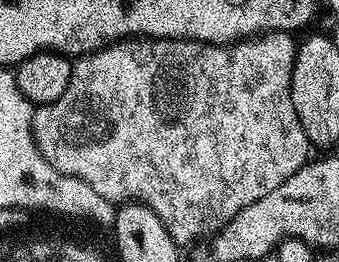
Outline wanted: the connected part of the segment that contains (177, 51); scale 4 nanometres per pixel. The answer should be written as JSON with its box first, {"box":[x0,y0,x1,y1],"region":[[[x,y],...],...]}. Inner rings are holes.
{"box":[31,31,313,245],"region":[[[265,31],[254,37],[244,37],[234,43],[198,43],[195,39],[149,39],[146,37],[128,37],[117,43],[110,43],[99,51],[89,55],[80,55],[74,60],[69,77],[69,85],[65,93],[57,97],[57,101],[35,107],[35,116],[31,122],[31,132],[35,135],[35,144],[41,153],[57,170],[66,175],[77,177],[90,185],[96,193],[101,193],[111,203],[119,205],[124,201],[146,203],[157,217],[161,217],[161,225],[169,229],[169,237],[173,237],[176,245],[184,245],[190,239],[210,237],[224,227],[245,205],[253,205],[253,201],[261,201],[265,193],[273,193],[277,185],[289,181],[297,169],[309,162],[309,153],[313,148],[309,137],[305,137],[305,129],[301,129],[301,121],[297,121],[297,109],[293,109],[291,96],[291,78],[295,64],[297,39],[289,31]]]}

